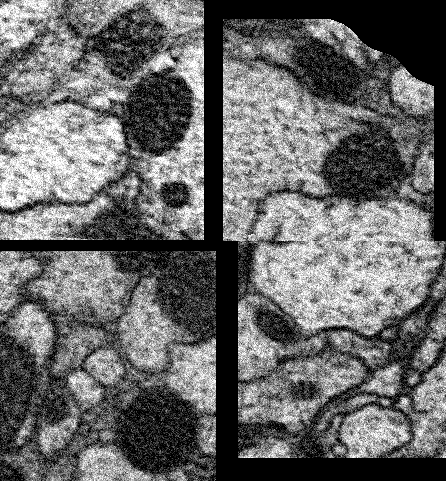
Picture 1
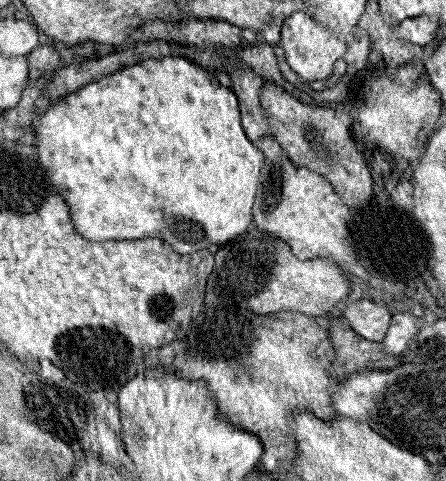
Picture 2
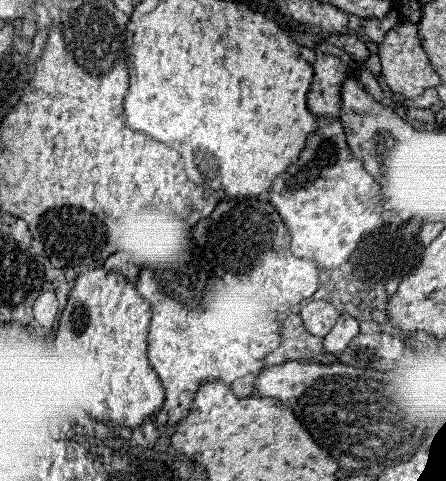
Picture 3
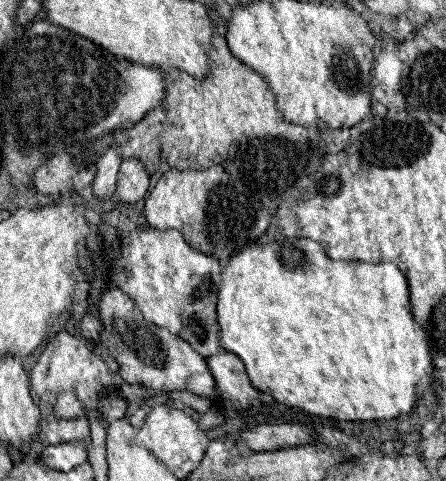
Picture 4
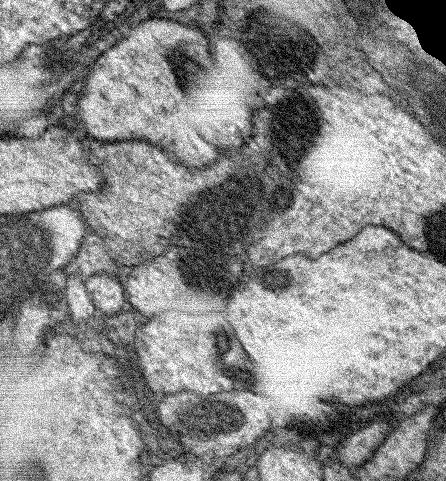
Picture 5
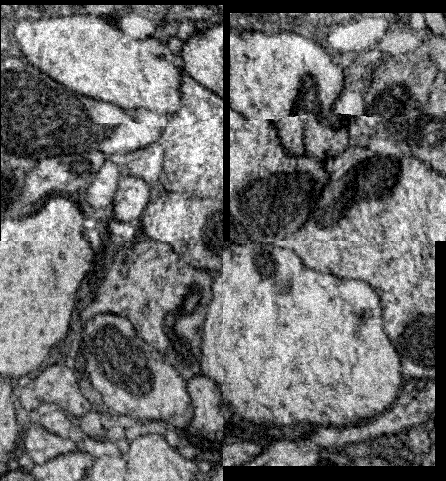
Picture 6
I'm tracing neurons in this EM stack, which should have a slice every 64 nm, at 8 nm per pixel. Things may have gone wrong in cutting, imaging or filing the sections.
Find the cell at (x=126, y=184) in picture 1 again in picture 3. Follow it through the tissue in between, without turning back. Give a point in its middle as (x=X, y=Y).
(x=131, y=266)

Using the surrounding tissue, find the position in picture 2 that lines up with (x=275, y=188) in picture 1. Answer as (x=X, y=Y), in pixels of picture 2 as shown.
(x=80, y=241)

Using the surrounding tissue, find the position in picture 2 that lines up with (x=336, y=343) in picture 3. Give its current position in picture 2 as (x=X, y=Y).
(x=393, y=345)

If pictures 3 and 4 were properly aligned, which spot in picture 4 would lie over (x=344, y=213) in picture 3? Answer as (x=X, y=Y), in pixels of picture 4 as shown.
(x=157, y=283)

